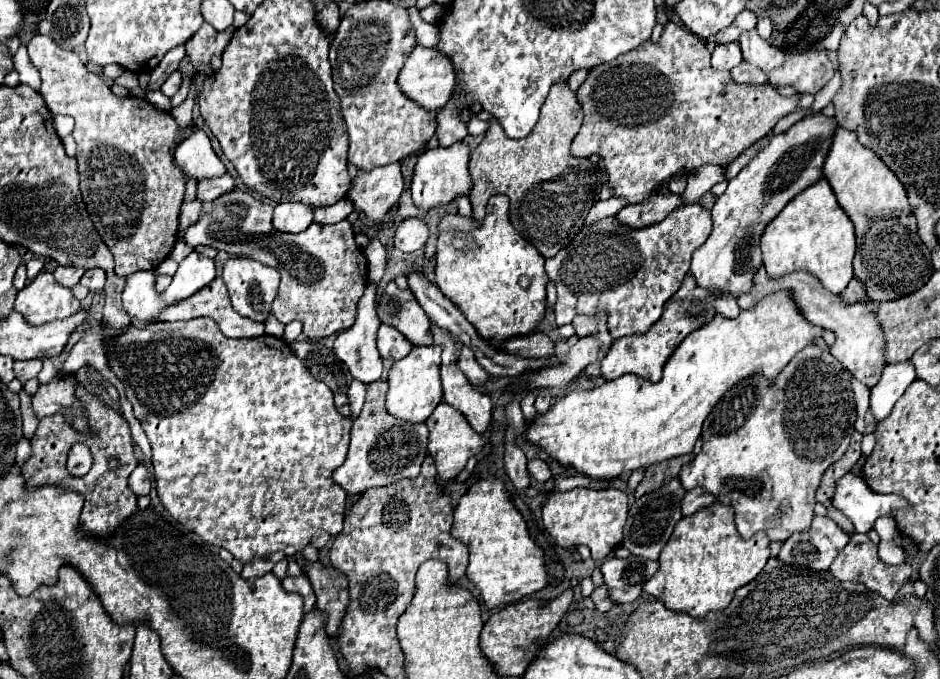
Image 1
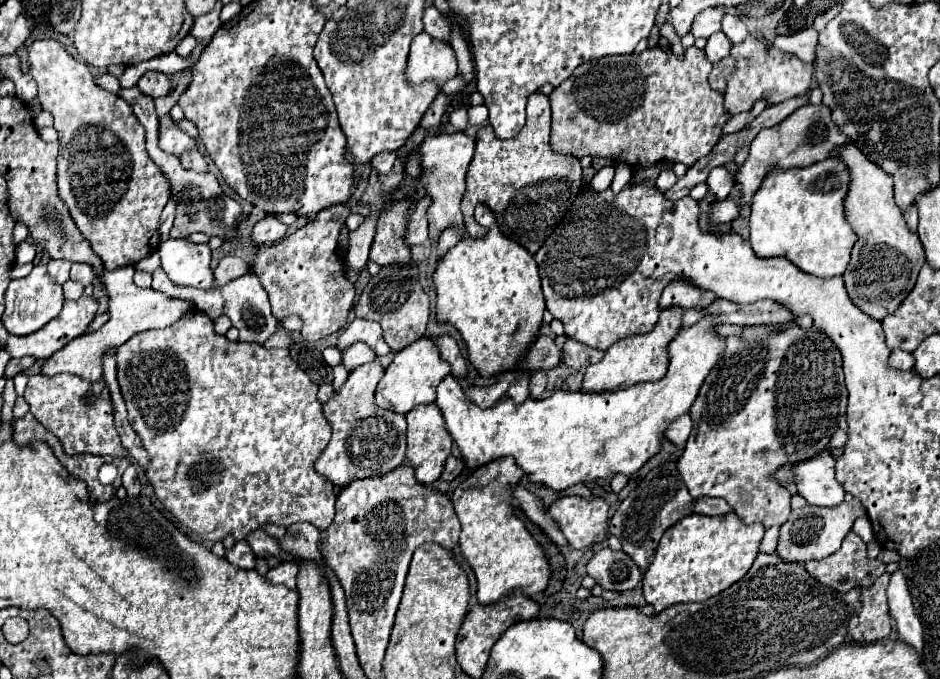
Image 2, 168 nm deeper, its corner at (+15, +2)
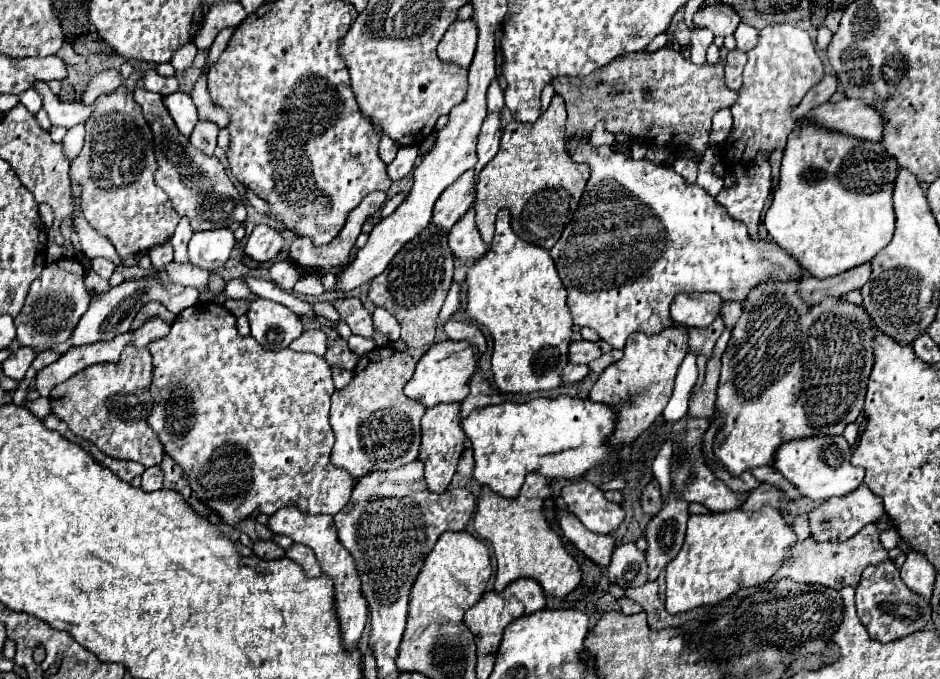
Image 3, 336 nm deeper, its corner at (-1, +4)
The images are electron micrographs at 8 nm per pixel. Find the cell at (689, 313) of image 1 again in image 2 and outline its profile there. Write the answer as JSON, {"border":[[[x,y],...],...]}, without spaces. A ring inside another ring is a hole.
{"border":[[[668,309],[668,313],[660,313],[660,319],[654,327],[654,331],[644,333],[644,335],[630,335],[624,339],[614,341],[604,359],[596,365],[590,365],[586,369],[584,381],[582,381],[582,391],[586,393],[602,393],[602,391],[614,391],[614,389],[626,389],[636,385],[638,381],[656,381],[666,375],[670,355],[668,355],[668,345],[676,337],[680,329],[682,313],[680,309]]]}

